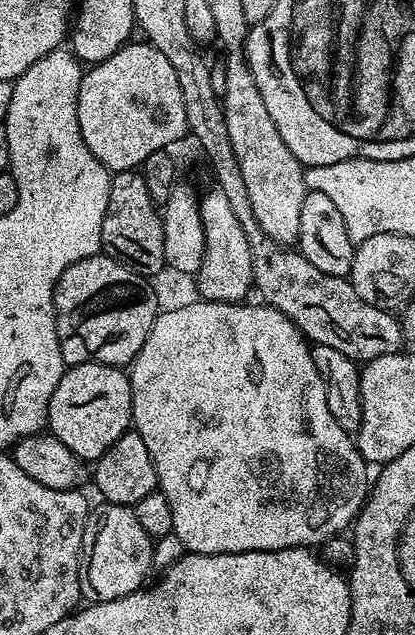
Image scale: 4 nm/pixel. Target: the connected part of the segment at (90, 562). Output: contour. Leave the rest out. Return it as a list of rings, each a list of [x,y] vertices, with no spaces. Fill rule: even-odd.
[[[100,502],[93,507],[86,518],[86,526],[82,534],[82,546],[80,547],[80,594],[85,601],[93,604],[102,602],[114,602],[114,598],[126,598],[126,594],[134,594],[145,587],[148,572],[152,567],[153,537],[142,530],[138,523],[135,507],[126,504],[110,504]]]

